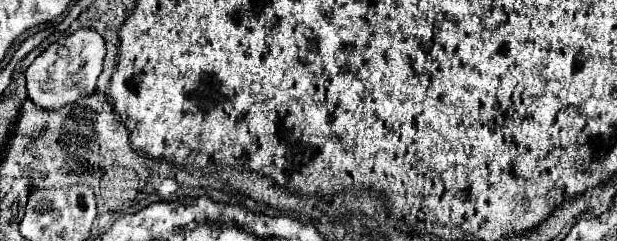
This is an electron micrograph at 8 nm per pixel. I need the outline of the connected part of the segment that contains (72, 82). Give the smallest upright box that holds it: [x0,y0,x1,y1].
[26,28,104,110]

